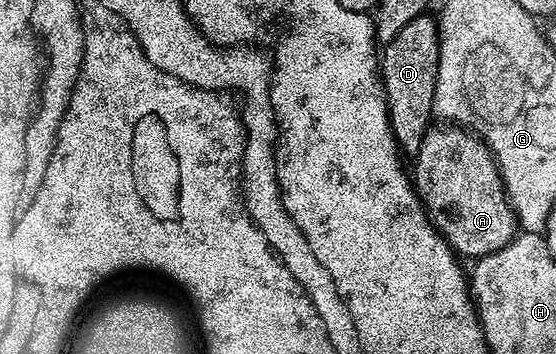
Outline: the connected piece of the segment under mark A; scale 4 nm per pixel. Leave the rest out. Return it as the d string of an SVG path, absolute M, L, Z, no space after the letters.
M436 123L428 129L421 141L421 147L414 156L414 184L416 194L424 204L432 226L439 231L444 242L461 258L479 259L506 247L518 232L516 212L508 201L508 193L504 190L504 180L500 178L500 168L485 141L481 141L475 133L451 123Z

